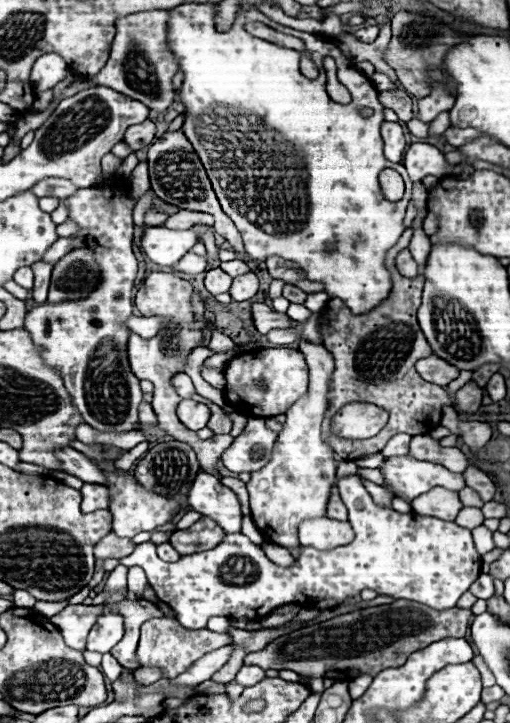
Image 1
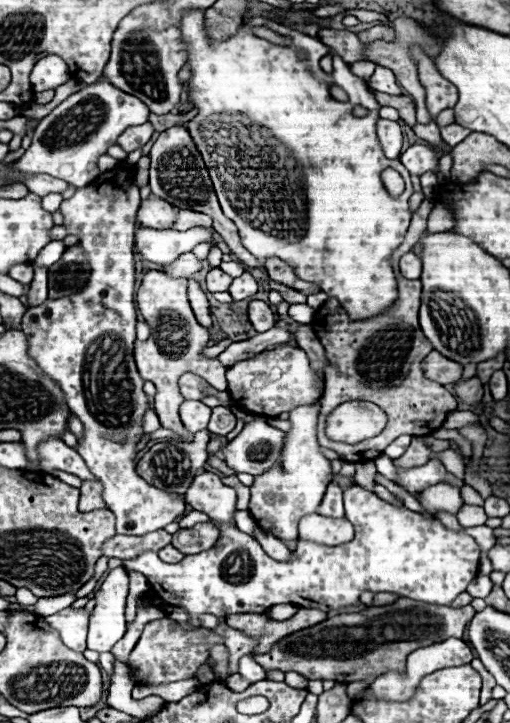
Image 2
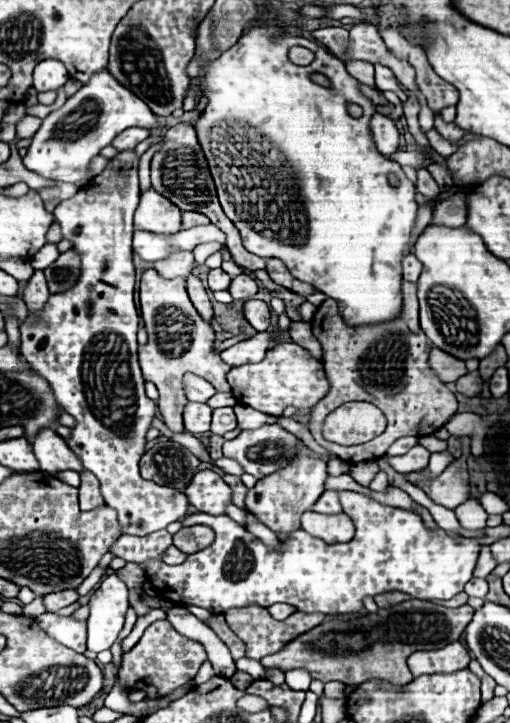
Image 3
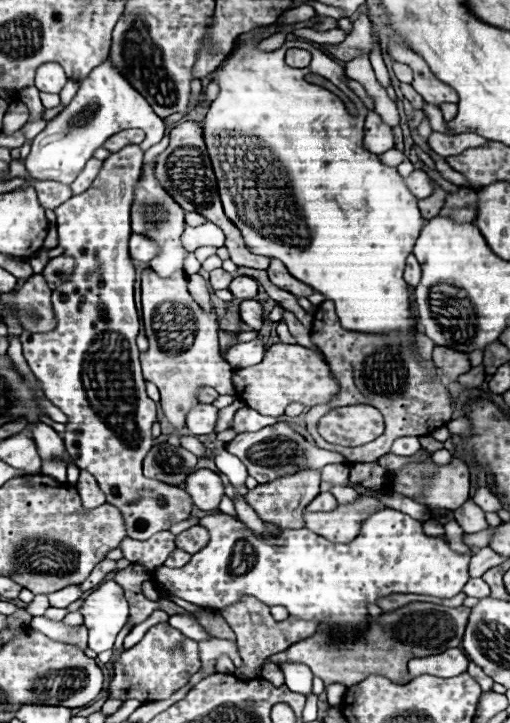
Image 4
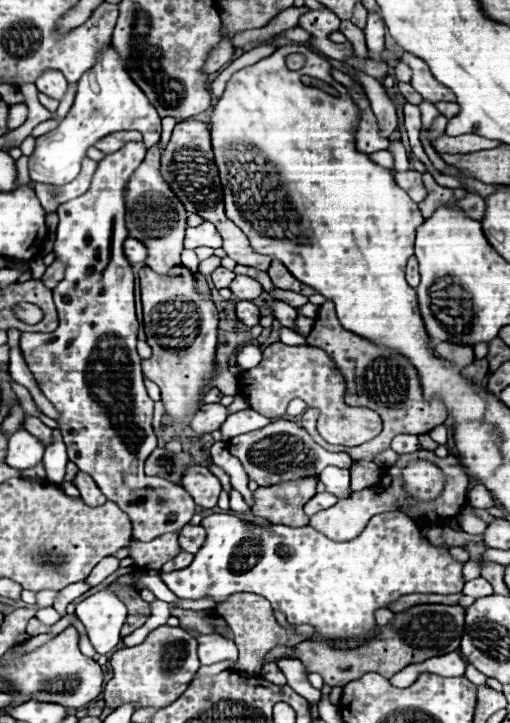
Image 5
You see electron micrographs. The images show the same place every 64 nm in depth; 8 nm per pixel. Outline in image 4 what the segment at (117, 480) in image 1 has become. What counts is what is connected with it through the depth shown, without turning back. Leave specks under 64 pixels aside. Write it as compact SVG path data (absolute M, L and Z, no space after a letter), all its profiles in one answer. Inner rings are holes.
M134 144L134 146L126 146L122 148L120 152L114 152L112 156L108 156L104 160L104 166L100 170L100 174L96 176L96 180L92 182L92 186L78 194L78 196L72 196L70 200L66 200L64 204L60 204L54 212L56 212L56 226L58 226L58 242L60 246L64 248L64 254L70 254L74 256L76 260L76 268L74 268L74 274L72 274L72 280L70 282L64 282L58 290L52 292L52 310L54 310L54 318L56 318L56 328L50 330L50 332L28 332L24 330L22 336L20 336L20 342L22 342L22 350L24 350L24 358L30 366L30 370L34 372L34 376L42 382L42 388L44 388L44 394L46 398L50 398L50 402L54 406L58 406L66 416L68 416L68 424L66 424L66 432L62 434L64 438L64 444L66 444L66 450L68 454L74 458L76 466L80 470L86 470L90 472L98 484L100 484L100 490L106 494L106 502L116 506L122 514L122 520L124 520L124 526L126 526L126 534L130 538L136 538L136 540L146 540L150 538L152 534L156 532L162 532L162 530L170 530L172 524L176 522L182 522L182 520L188 520L190 518L190 512L192 512L192 498L178 486L170 486L170 484L164 484L164 482L158 482L158 480L152 480L152 478L146 478L142 476L142 458L144 454L152 448L152 434L150 434L150 428L156 420L156 402L150 400L146 396L146 388L144 388L144 378L142 378L142 370L140 370L140 360L138 360L138 348L136 348L136 336L138 336L138 326L140 326L140 320L138 320L138 314L136 314L136 306L134 306L134 264L132 264L132 258L130 258L130 252L128 252L128 240L130 240L130 208L134 204L134 186L140 178L140 168L142 168L142 150Z

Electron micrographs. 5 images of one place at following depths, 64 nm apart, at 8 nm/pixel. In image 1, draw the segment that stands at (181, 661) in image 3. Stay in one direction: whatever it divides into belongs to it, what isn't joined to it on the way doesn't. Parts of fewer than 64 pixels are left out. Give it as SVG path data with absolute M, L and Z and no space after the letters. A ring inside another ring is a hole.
M154 618L154 620L142 624L140 644L138 644L138 660L142 666L158 666L166 672L168 678L176 678L178 674L188 670L198 658L202 658L204 654L208 654L220 646L226 646L226 644L232 644L230 634L218 634L218 632L208 630L208 628L186 630L176 620Z

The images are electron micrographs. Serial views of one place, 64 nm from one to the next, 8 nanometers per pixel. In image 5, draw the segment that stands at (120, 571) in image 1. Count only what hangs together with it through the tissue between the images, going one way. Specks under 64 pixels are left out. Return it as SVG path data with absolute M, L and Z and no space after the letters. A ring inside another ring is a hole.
M110 586L82 600L76 606L76 616L86 626L88 638L98 654L110 654L116 648L120 628L126 622L126 606Z

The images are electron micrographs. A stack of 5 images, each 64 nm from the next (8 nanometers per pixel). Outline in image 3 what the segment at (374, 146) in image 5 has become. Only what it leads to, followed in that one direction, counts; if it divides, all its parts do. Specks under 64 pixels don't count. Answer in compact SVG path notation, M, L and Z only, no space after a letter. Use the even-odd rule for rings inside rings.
M374 114L372 122L370 122L370 128L372 128L372 136L374 136L378 152L382 152L384 156L390 156L398 150L400 132L398 132L394 120L390 120L382 114Z

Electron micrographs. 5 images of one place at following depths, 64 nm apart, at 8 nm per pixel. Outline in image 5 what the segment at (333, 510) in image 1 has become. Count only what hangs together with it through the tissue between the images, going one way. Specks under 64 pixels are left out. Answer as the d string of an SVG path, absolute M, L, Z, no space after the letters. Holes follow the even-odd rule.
M322 492L322 494L316 494L310 502L306 502L304 512L306 512L308 516L312 516L312 514L316 514L316 512L320 512L320 510L326 510L326 508L334 506L336 502L338 502L338 498L336 498L336 496L328 494L328 492Z

